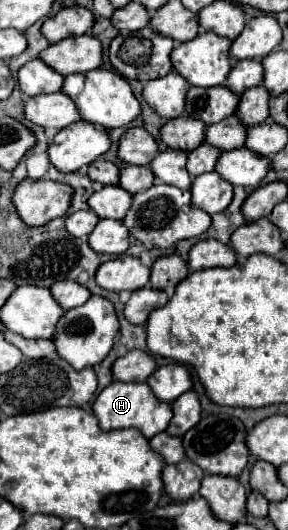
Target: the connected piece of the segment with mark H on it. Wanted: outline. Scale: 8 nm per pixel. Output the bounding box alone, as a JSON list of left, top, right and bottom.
[93,382,173,438]

